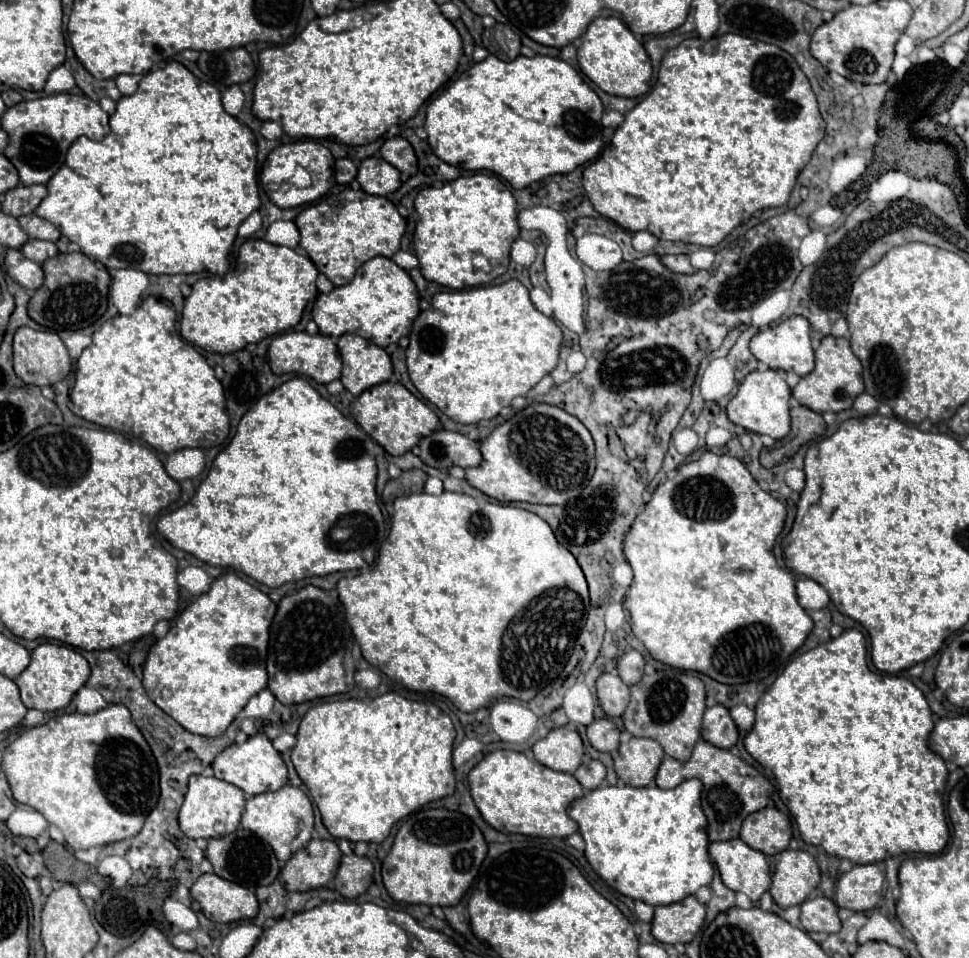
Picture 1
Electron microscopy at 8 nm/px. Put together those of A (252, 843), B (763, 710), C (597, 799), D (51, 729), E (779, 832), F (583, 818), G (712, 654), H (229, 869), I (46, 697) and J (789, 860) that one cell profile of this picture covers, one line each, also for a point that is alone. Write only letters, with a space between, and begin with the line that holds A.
A H
B
C F
D
E
G
I
J

